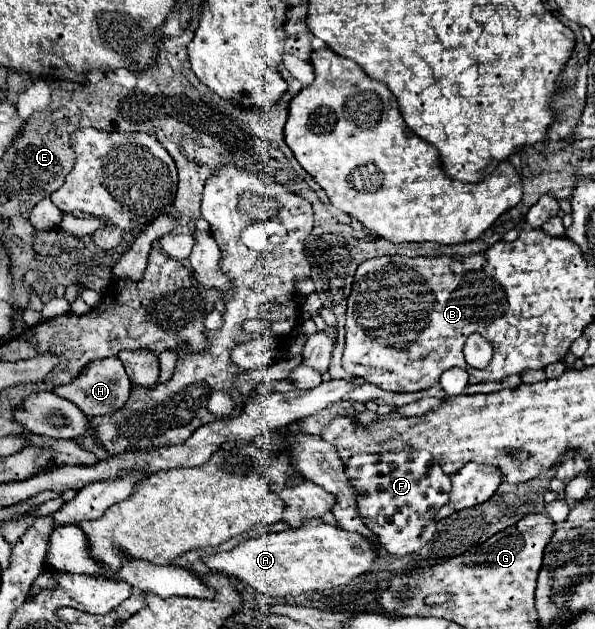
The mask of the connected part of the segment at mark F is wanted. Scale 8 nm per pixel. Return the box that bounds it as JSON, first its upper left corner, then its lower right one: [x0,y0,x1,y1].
[347,453,451,557]

